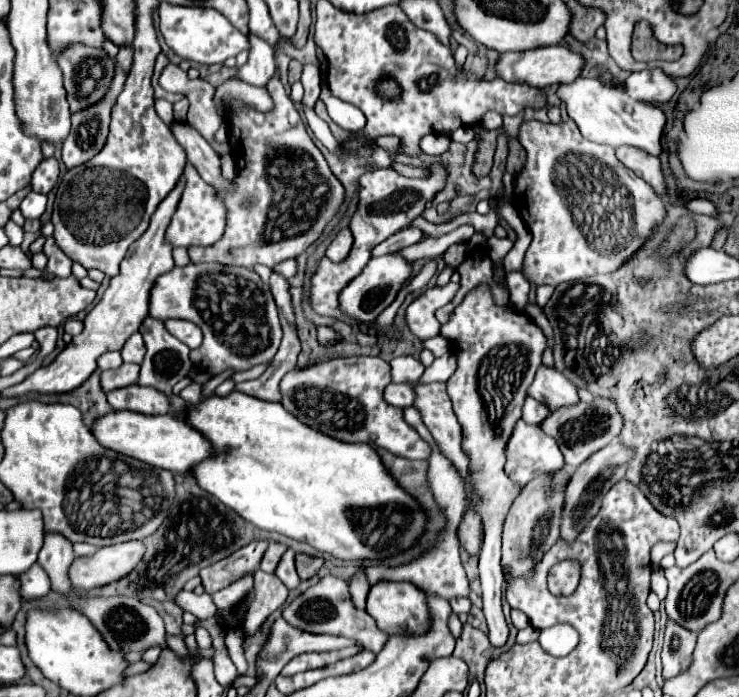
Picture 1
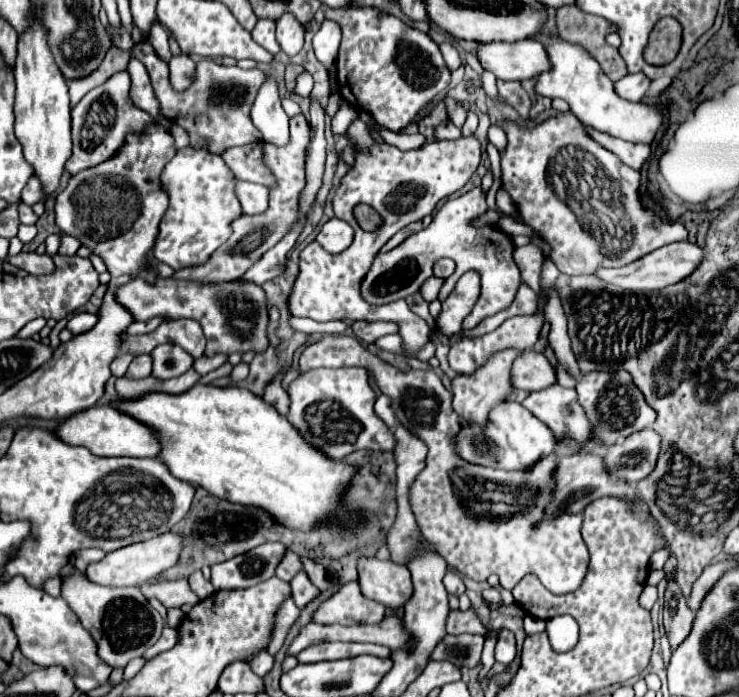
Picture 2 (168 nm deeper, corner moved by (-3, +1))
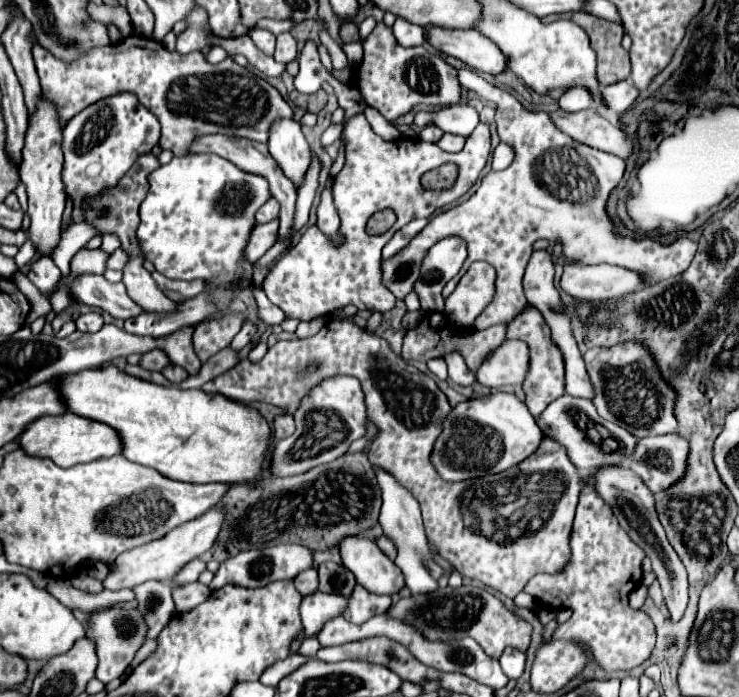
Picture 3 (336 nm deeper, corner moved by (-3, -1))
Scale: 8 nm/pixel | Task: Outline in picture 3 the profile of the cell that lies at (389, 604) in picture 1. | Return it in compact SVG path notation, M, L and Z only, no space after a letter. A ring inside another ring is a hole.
M345 537L337 543L343 565L355 575L357 583L379 595L399 593L405 585L401 569L365 537Z

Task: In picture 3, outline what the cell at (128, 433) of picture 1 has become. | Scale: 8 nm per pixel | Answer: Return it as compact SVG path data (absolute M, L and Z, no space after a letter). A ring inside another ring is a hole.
M63 413L57 417L39 417L37 421L29 423L15 441L27 455L51 459L55 465L65 469L79 463L95 461L99 457L113 457L121 453L121 439L117 439L117 433L111 431L111 427L105 427L103 423L93 423L91 419L81 419L73 413Z

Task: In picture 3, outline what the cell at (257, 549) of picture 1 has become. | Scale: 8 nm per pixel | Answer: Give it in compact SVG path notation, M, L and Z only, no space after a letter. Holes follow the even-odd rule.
M275 545L265 549L249 549L235 557L229 557L221 563L215 579L211 581L211 589L221 589L225 585L241 585L241 587L263 587L277 579L295 579L305 569L313 567L313 551L301 545Z

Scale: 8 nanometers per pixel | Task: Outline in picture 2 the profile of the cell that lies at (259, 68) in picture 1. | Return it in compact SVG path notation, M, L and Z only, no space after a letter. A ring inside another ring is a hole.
M267 75L255 103L251 107L251 121L261 131L263 139L273 145L289 143L289 117L285 115L279 99L277 79Z

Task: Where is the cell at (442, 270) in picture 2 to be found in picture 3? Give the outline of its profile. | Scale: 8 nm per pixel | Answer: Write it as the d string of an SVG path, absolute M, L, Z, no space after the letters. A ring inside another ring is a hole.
M457 235L441 239L441 243L435 243L427 251L421 263L421 275L413 285L413 291L419 295L423 311L427 313L443 311L445 299L441 297L441 291L445 283L459 273L465 257L467 257L467 245Z

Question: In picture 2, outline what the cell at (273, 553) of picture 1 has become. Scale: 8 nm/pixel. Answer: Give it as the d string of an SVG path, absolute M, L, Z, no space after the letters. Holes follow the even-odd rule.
M285 551L283 559L279 561L277 569L275 569L275 575L281 579L281 581L289 581L297 571L301 571L301 561L299 561L299 555L295 555L293 551Z

